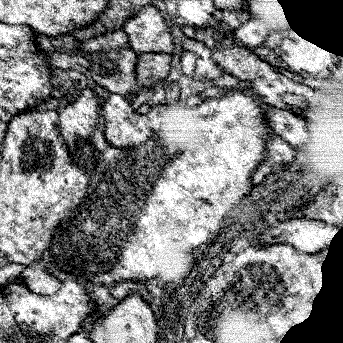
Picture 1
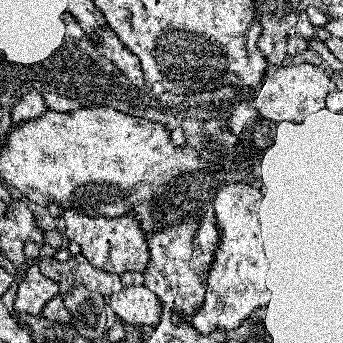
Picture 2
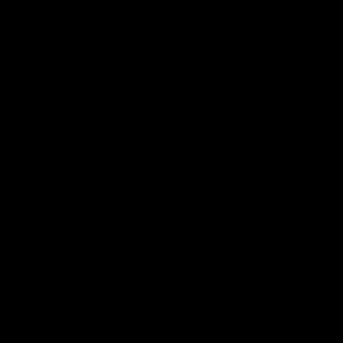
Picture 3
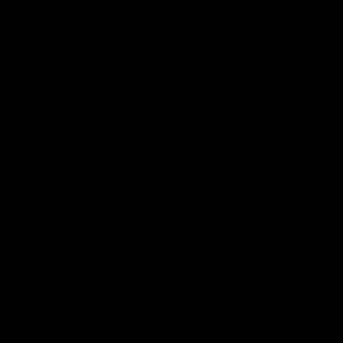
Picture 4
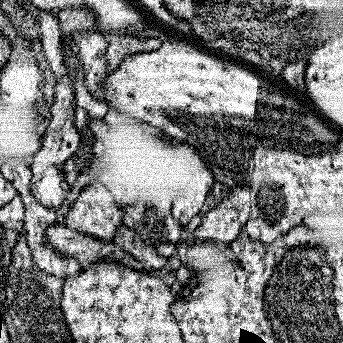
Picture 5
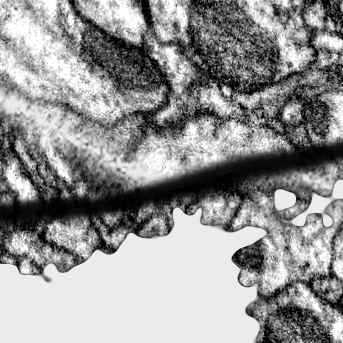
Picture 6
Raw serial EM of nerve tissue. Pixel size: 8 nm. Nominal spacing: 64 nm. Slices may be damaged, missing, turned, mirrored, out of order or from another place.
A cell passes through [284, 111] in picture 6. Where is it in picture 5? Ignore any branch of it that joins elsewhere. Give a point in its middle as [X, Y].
[294, 77]

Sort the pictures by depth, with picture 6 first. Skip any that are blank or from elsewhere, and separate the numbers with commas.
6, 5, 1, 2

